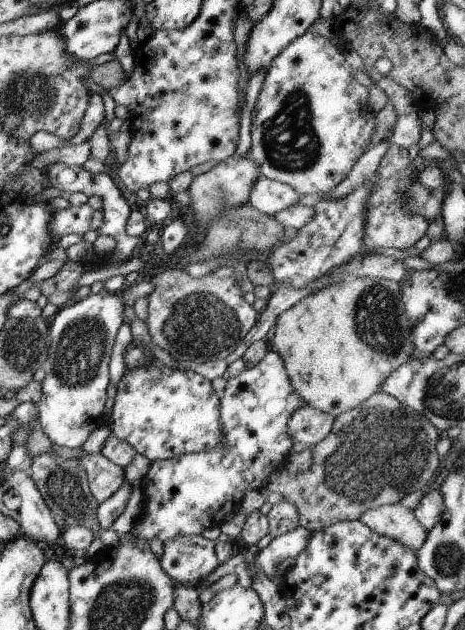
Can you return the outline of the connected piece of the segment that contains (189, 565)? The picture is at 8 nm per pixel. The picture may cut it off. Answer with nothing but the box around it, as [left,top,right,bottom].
[159,535,218,585]

